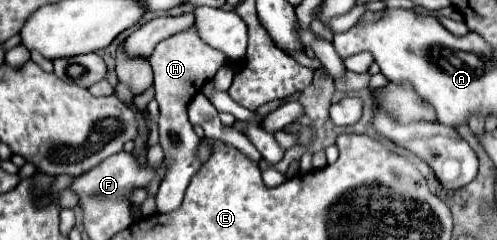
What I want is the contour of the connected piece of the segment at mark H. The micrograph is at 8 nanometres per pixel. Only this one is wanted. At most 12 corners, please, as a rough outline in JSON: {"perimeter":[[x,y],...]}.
{"perimeter":[[196,30],[162,40],[149,62],[166,160],[156,204],[182,204],[202,166],[186,114],[226,56]]}

